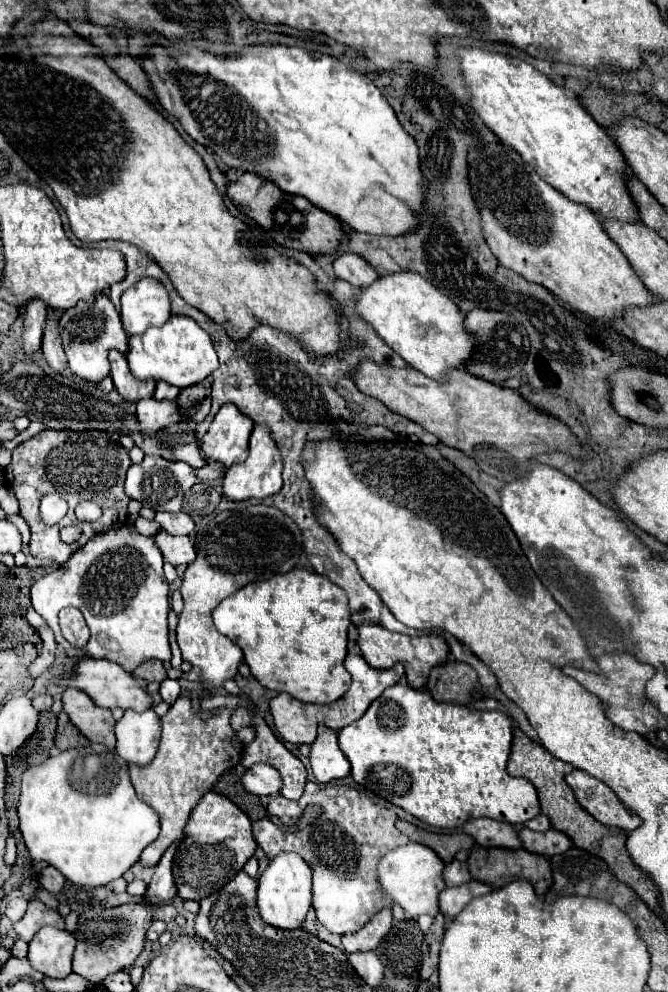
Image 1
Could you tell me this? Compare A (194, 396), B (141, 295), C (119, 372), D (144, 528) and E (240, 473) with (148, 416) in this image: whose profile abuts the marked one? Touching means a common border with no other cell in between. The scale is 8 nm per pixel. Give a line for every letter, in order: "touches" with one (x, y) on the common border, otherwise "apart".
A: touches (179, 409)
B: apart
C: touches (145, 397)
D: apart
E: apart

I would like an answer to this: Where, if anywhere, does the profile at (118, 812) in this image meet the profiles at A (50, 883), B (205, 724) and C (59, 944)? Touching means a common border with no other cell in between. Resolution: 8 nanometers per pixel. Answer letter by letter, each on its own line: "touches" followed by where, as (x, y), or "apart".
A: touches (58, 870)
B: touches (147, 805)
C: apart

